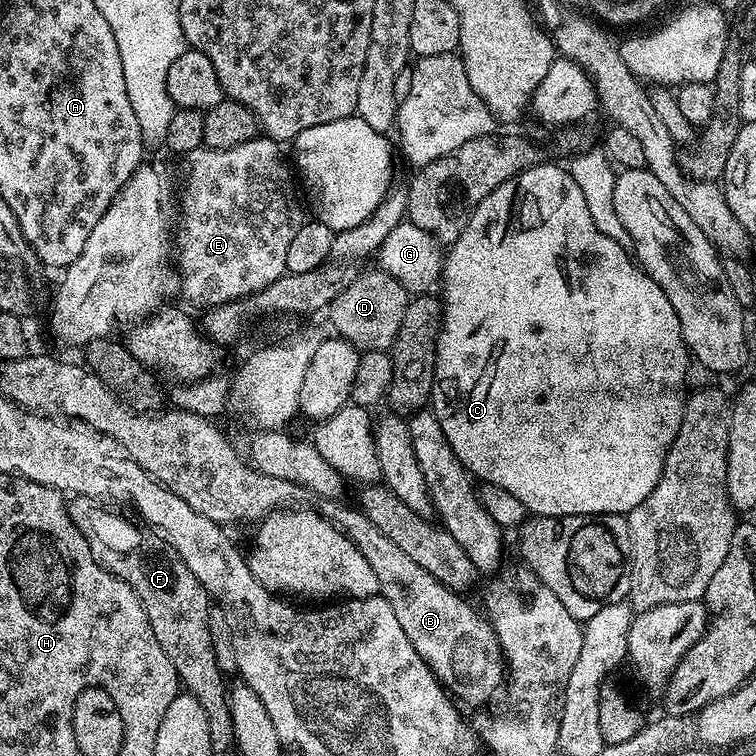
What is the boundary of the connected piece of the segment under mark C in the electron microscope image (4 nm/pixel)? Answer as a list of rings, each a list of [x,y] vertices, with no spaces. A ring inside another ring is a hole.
[[[541,162],[535,164],[533,168],[527,168],[520,175],[502,182],[474,210],[474,214],[466,222],[462,234],[447,249],[446,255],[442,260],[442,288],[444,284],[444,296],[442,303],[444,305],[444,321],[440,323],[440,337],[436,343],[436,377],[432,383],[432,398],[430,401],[431,411],[436,413],[440,420],[442,430],[446,434],[446,442],[450,450],[458,458],[465,472],[471,474],[477,481],[485,484],[493,484],[518,498],[522,506],[528,508],[533,516],[603,516],[605,514],[627,514],[631,512],[634,506],[638,506],[654,490],[658,478],[662,474],[662,466],[666,462],[666,454],[678,434],[678,426],[682,426],[682,414],[684,413],[684,401],[686,391],[684,392],[684,379],[688,376],[688,364],[690,365],[690,353],[684,339],[682,338],[682,326],[678,322],[678,314],[674,314],[674,306],[670,306],[670,298],[654,282],[643,268],[639,267],[637,261],[630,255],[629,249],[618,246],[614,238],[606,238],[594,226],[594,218],[590,218],[590,210],[586,207],[586,198],[582,198],[582,190],[578,190],[578,182],[569,174],[567,167],[556,164],[547,164]]]

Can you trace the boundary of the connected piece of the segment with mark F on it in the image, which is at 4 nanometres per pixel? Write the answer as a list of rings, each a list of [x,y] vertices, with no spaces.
[[[78,496],[68,504],[68,513],[74,526],[78,526],[78,530],[86,538],[90,546],[90,554],[94,554],[94,562],[98,562],[102,570],[122,578],[132,587],[134,594],[138,594],[148,615],[150,626],[154,630],[154,638],[158,638],[158,646],[166,650],[166,658],[170,658],[181,685],[189,695],[198,698],[202,710],[206,710],[213,753],[220,754],[220,752],[228,751],[231,753],[234,748],[232,743],[234,726],[228,709],[226,684],[224,688],[220,668],[216,665],[216,652],[212,649],[212,628],[208,625],[208,604],[210,605],[208,591],[201,586],[198,578],[194,578],[194,574],[190,574],[190,566],[182,562],[182,558],[168,545],[167,540],[159,532],[147,526],[141,527],[139,523],[131,524],[126,517],[119,516],[116,512],[107,512],[104,508],[107,507],[101,506],[95,500],[90,500],[86,496]]]

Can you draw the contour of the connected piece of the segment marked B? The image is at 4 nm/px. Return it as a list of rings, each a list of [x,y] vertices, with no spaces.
[[[321,499],[318,511],[346,538],[350,538],[358,550],[362,550],[362,558],[370,562],[370,570],[378,574],[379,595],[394,606],[394,618],[398,618],[398,626],[406,630],[406,638],[410,638],[414,650],[418,650],[436,679],[457,701],[486,703],[499,688],[501,691],[506,680],[504,653],[500,651],[500,643],[491,624],[479,611],[476,613],[461,595],[438,582],[434,574],[426,574],[418,562],[410,562],[409,556],[397,544],[390,542],[390,538],[382,535],[364,512],[354,506],[347,508],[345,504],[339,500]]]

